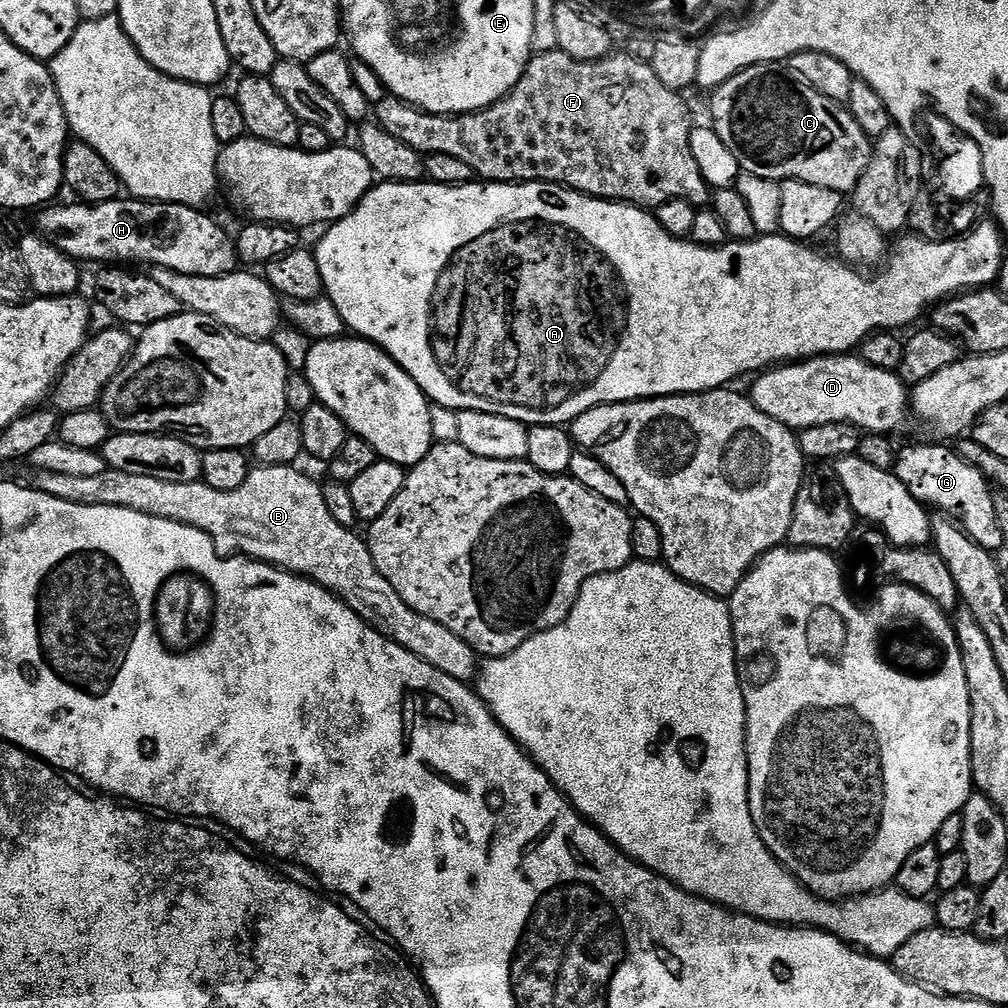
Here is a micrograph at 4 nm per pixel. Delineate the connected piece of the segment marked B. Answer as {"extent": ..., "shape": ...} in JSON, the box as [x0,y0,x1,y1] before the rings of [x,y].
{"extent":[30,466,478,682],"shape":[[[263,466],[253,467],[252,472],[238,486],[238,490],[214,490],[202,482],[162,482],[162,478],[146,478],[142,474],[126,474],[122,470],[108,467],[102,474],[94,474],[87,478],[80,475],[54,474],[53,472],[33,471],[30,480],[31,487],[42,494],[50,494],[59,500],[74,502],[82,506],[114,506],[141,512],[154,518],[166,518],[170,522],[185,524],[191,528],[202,530],[211,536],[217,549],[223,555],[230,557],[237,554],[254,560],[263,560],[265,564],[272,564],[276,568],[283,568],[285,572],[295,572],[306,580],[313,580],[320,584],[327,592],[333,592],[339,600],[350,606],[366,621],[371,628],[395,644],[400,644],[422,662],[430,662],[442,674],[455,680],[472,682],[478,676],[478,654],[458,634],[446,630],[442,622],[434,622],[434,618],[426,618],[418,614],[418,610],[410,610],[406,602],[382,578],[378,566],[374,566],[374,558],[370,554],[365,537],[355,536],[357,533],[351,528],[342,526],[330,514],[326,507],[323,487],[315,484],[308,476],[303,476],[296,466]]]}

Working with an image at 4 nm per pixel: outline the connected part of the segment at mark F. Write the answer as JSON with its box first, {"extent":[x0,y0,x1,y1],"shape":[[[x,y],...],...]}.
{"extent":[374,50,710,210],"shape":[[[555,50],[540,55],[533,55],[527,66],[524,68],[522,78],[508,91],[498,102],[494,102],[489,108],[483,108],[477,112],[463,112],[461,116],[439,116],[433,112],[424,112],[412,104],[398,97],[385,94],[382,102],[374,105],[374,120],[386,130],[393,138],[399,138],[406,142],[415,152],[424,156],[433,156],[434,154],[450,154],[460,161],[466,162],[470,170],[481,181],[495,182],[498,184],[523,184],[529,180],[538,180],[545,184],[563,184],[572,188],[575,192],[583,192],[586,196],[595,196],[598,200],[610,200],[621,204],[630,204],[645,210],[654,210],[662,202],[667,200],[685,200],[697,206],[704,206],[709,203],[710,189],[706,178],[702,178],[702,170],[698,170],[698,162],[694,162],[694,154],[690,150],[690,134],[692,133],[693,121],[688,121],[688,104],[683,99],[681,93],[676,92],[658,74],[654,74],[651,63],[646,60],[635,60],[630,55],[609,54],[600,60],[591,60],[582,62],[575,60],[565,54],[565,52]]]}

